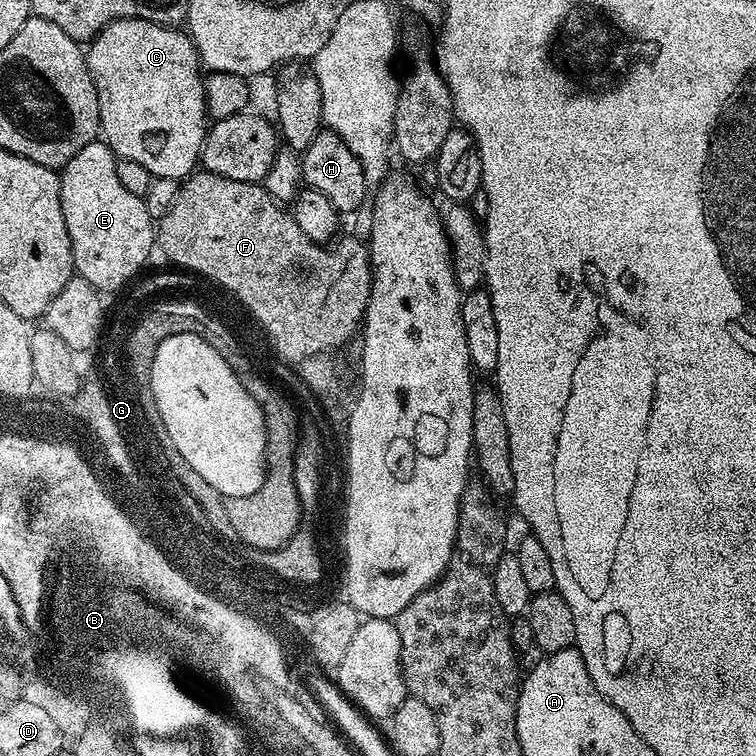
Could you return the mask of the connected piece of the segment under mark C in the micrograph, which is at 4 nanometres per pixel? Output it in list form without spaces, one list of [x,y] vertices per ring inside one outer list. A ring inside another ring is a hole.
[[[113,20],[86,48],[90,78],[98,90],[100,131],[109,148],[121,160],[138,162],[153,178],[174,178],[178,182],[192,175],[200,164],[200,151],[208,135],[210,117],[204,101],[204,76],[200,55],[187,31],[149,20]]]

